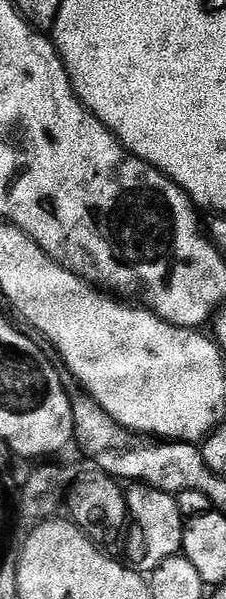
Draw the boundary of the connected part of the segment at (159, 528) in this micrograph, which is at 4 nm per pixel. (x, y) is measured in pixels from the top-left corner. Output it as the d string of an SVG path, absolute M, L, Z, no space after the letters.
M141 484L131 485L129 489L125 491L126 512L130 525L128 530L130 559L128 562L137 574L148 576L160 564L164 564L164 560L182 554L184 519L175 495Z

